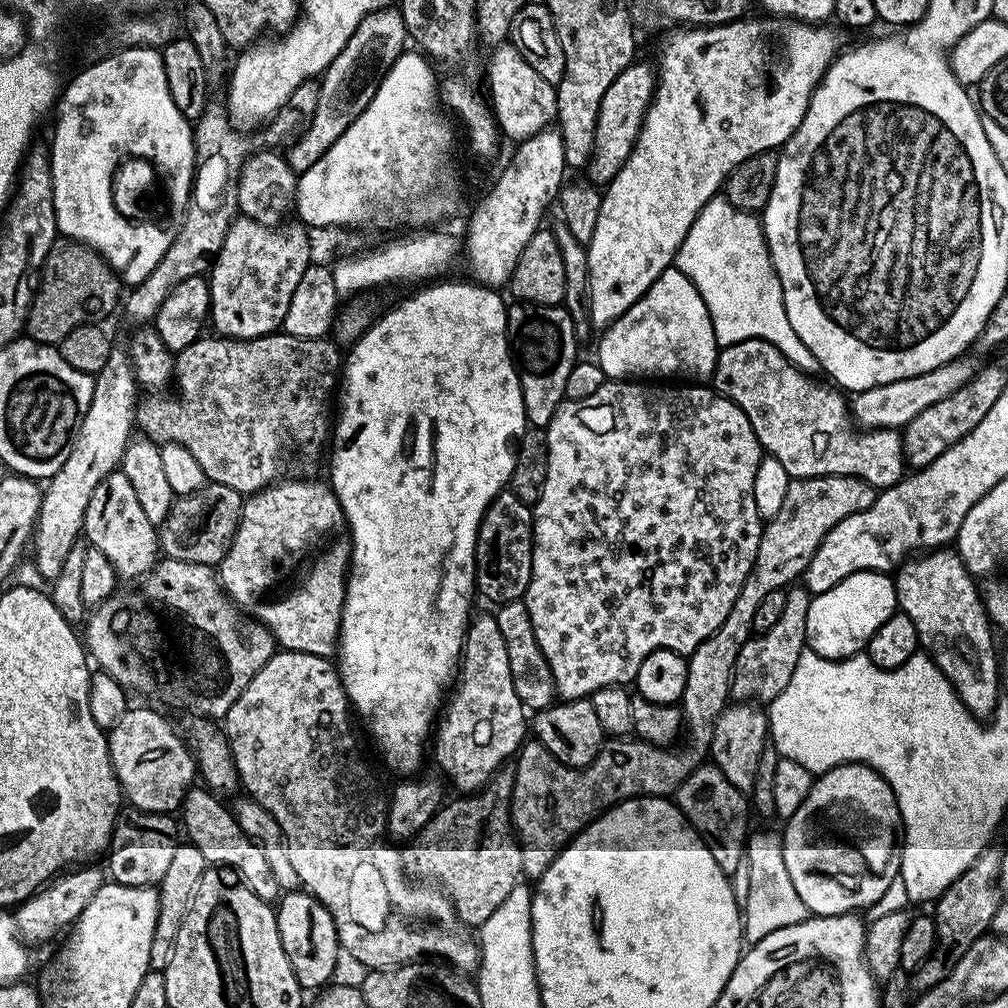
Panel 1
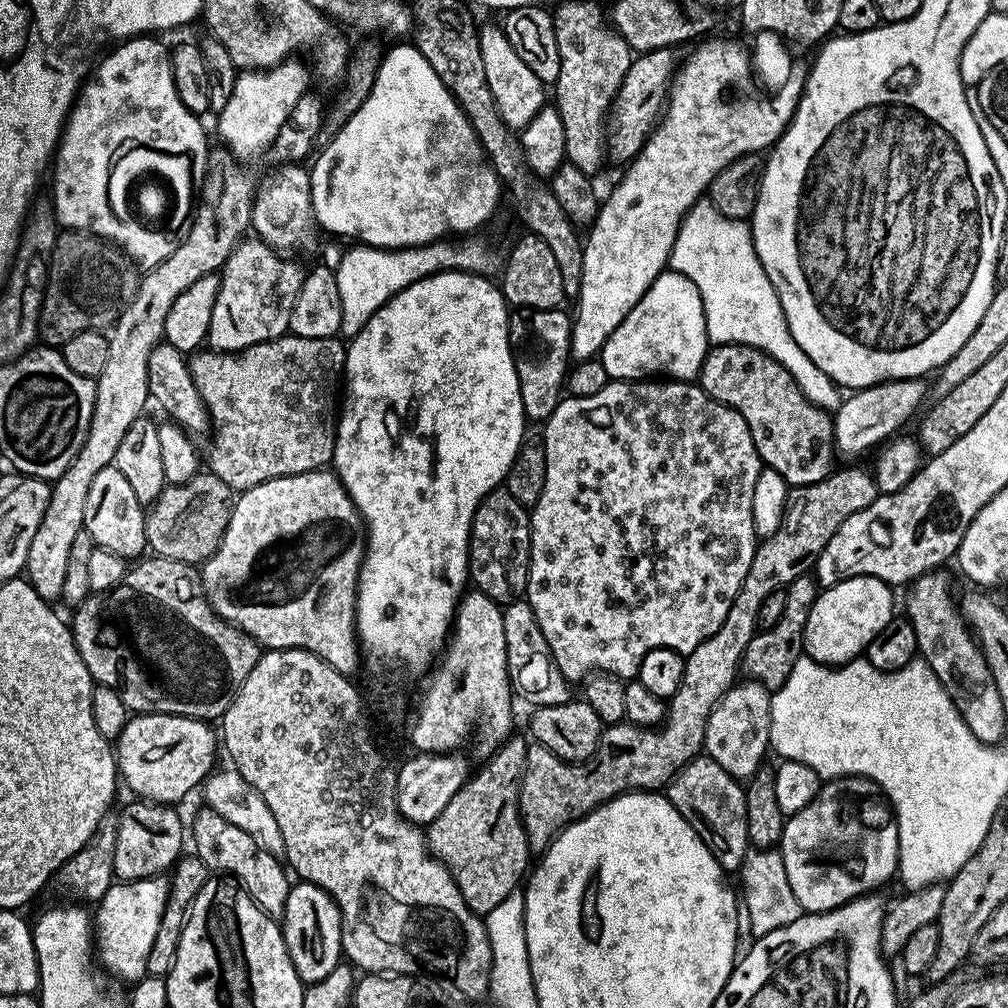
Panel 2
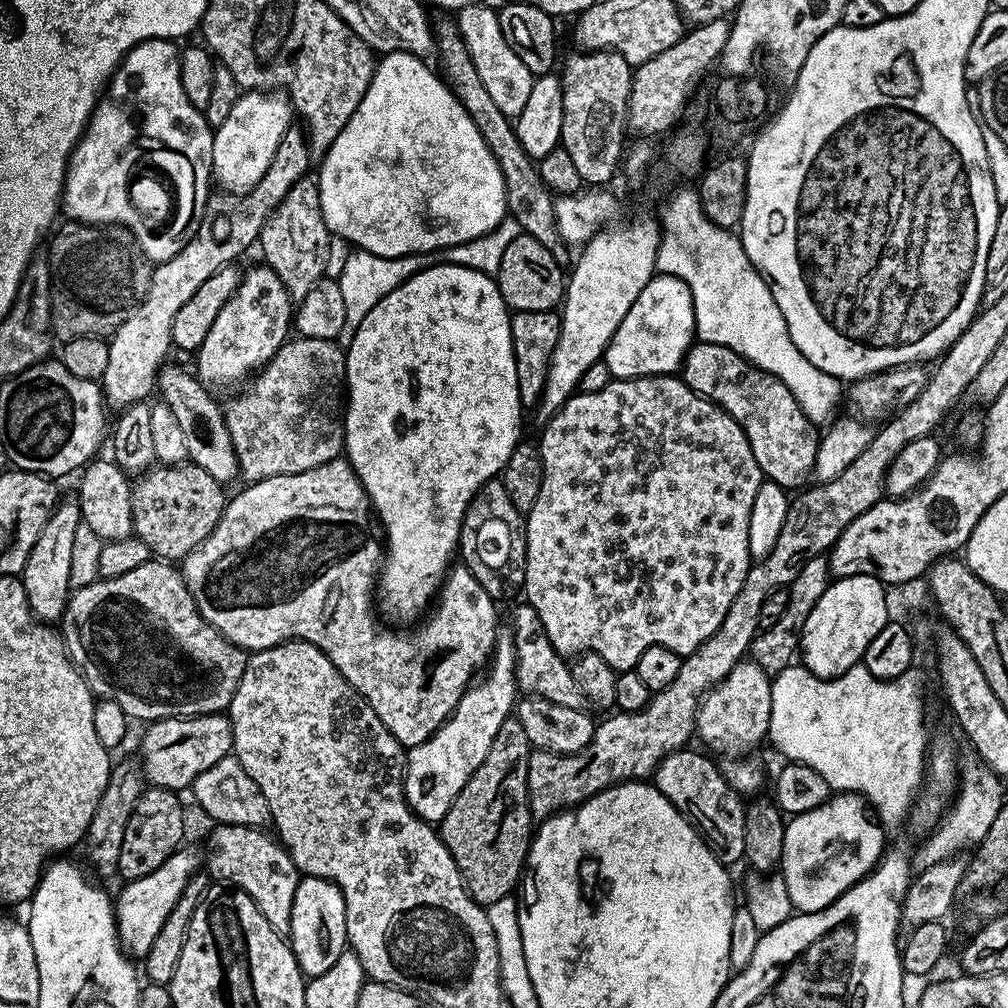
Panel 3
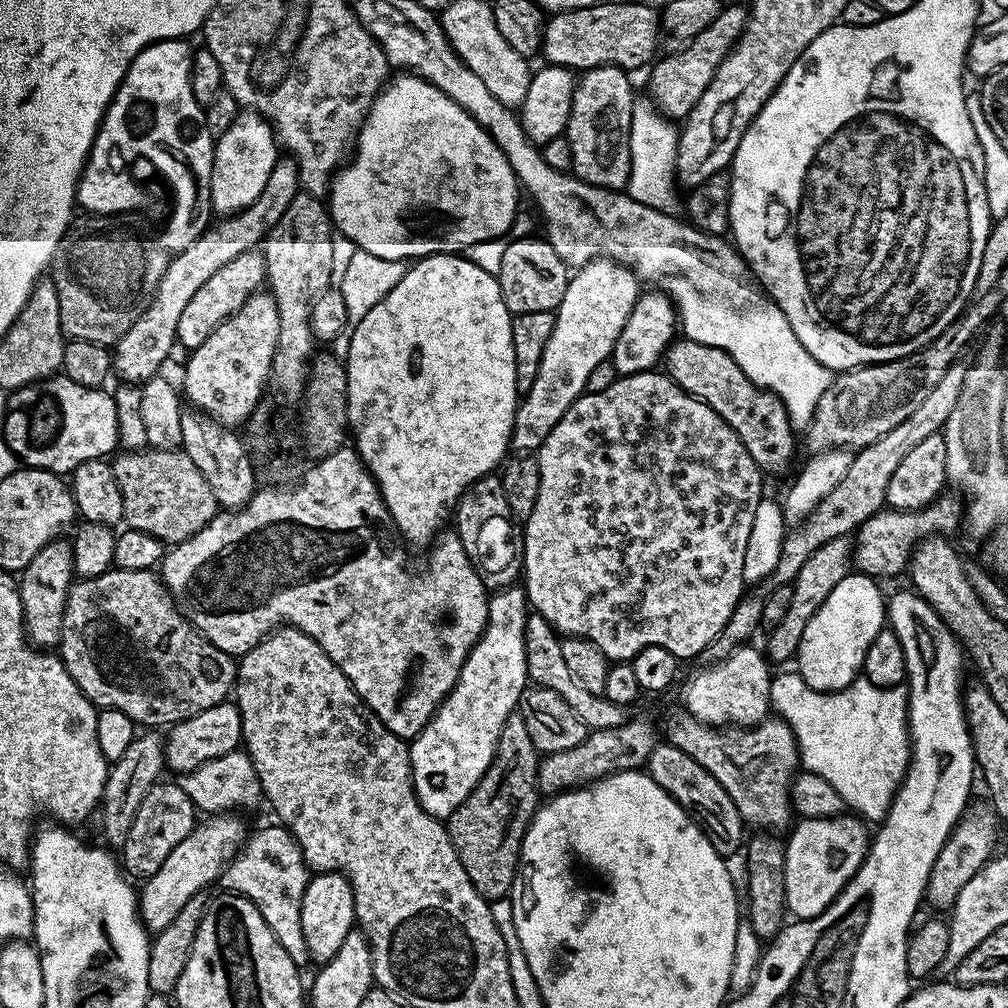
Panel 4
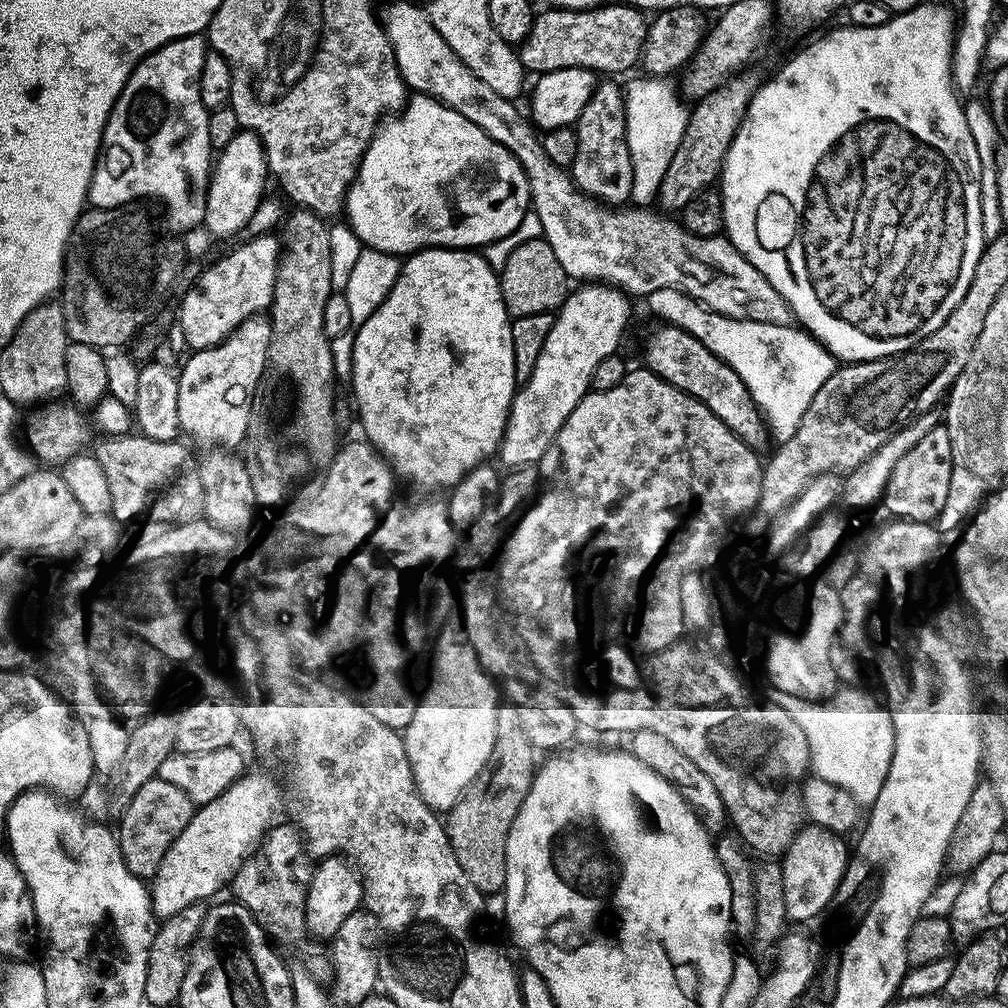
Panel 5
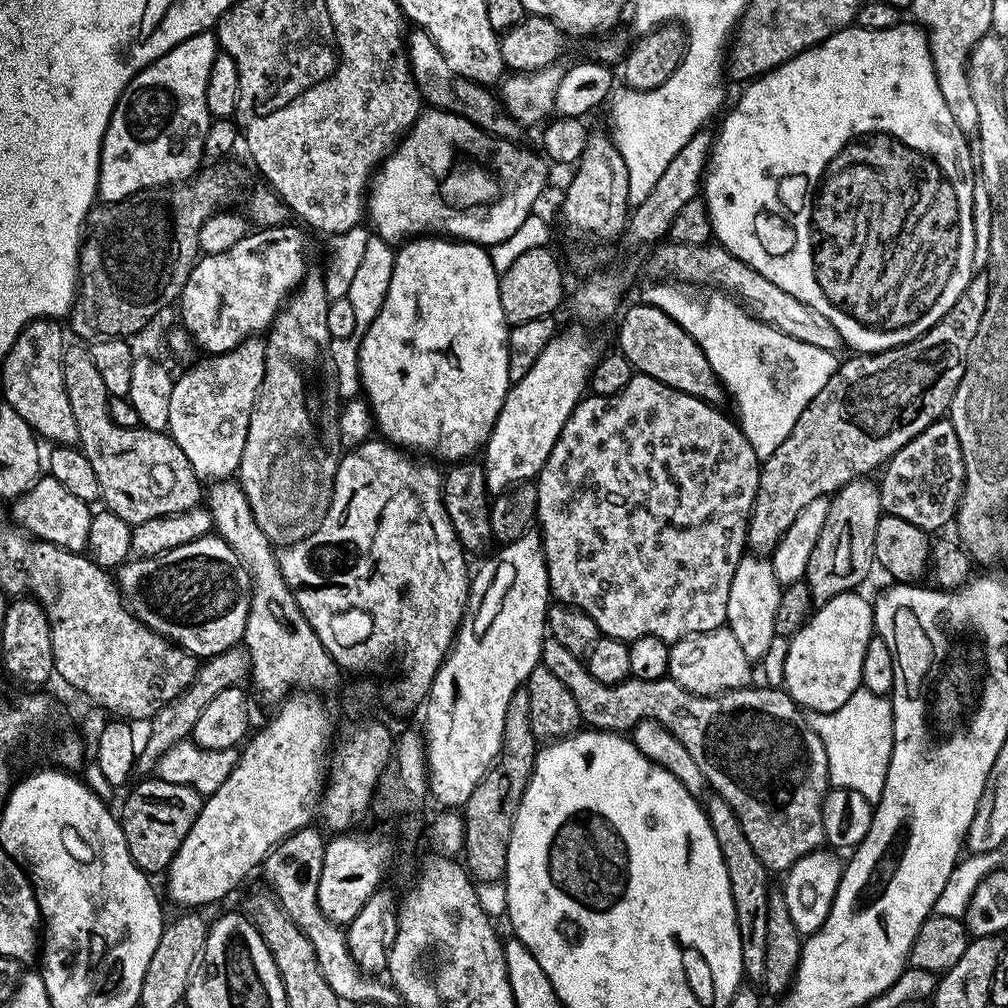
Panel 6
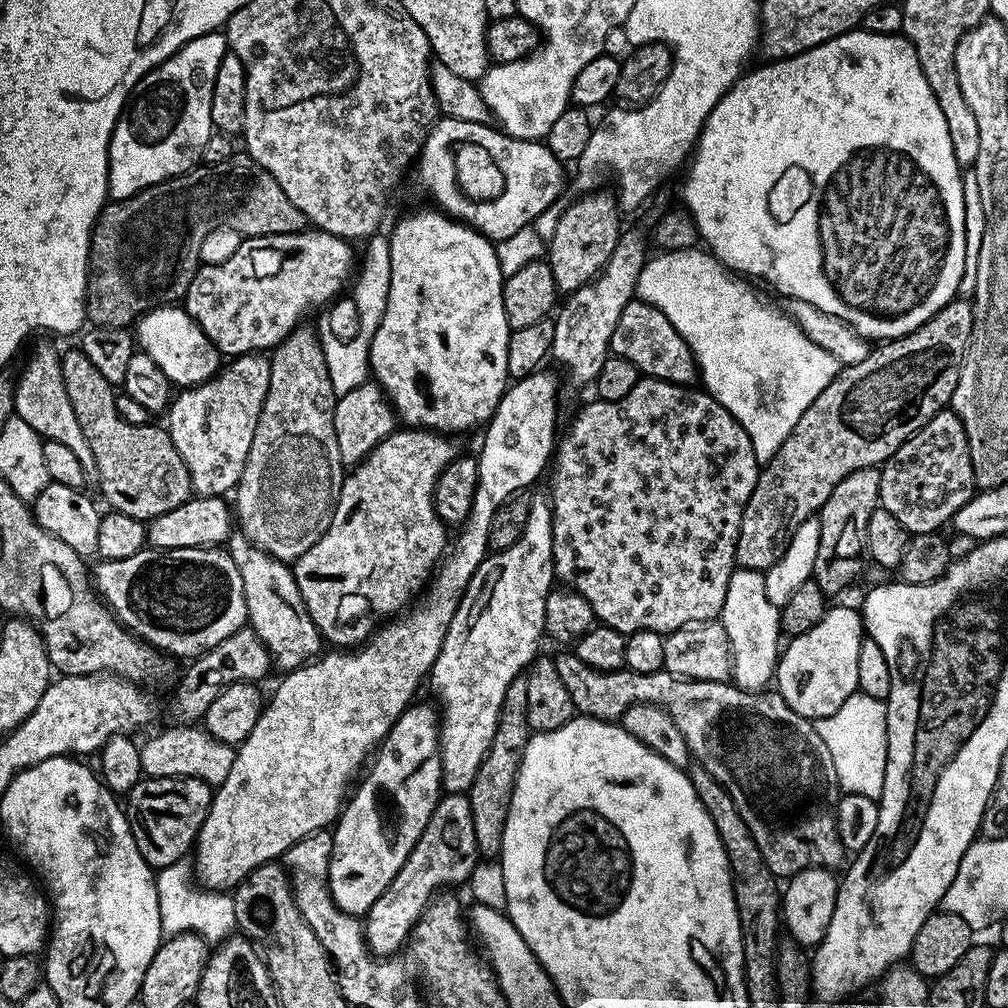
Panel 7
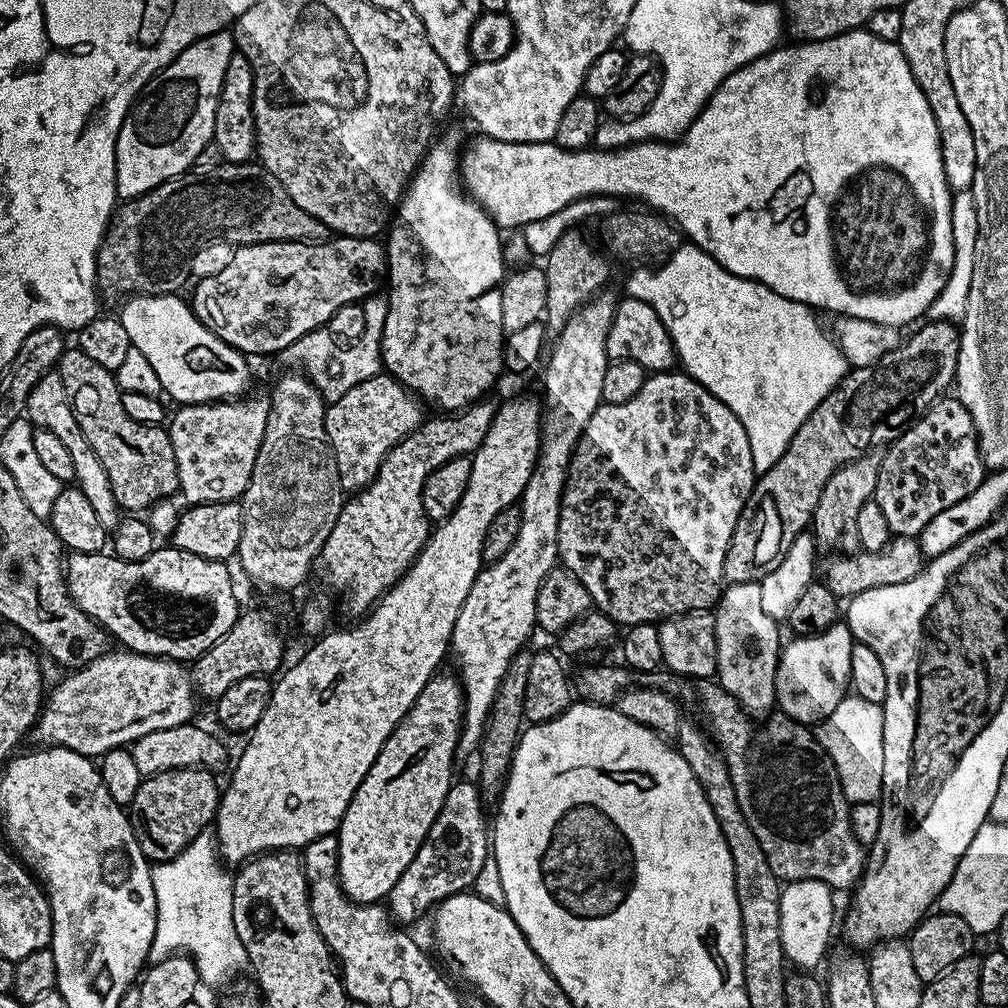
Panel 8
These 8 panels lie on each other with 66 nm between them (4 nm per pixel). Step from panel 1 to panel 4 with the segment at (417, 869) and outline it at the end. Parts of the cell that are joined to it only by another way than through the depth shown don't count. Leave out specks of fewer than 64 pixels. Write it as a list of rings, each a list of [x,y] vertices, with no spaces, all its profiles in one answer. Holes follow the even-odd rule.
[[[519,714],[506,718],[502,730],[498,734],[496,756],[486,774],[474,786],[470,795],[454,810],[454,814],[446,821],[448,837],[452,840],[454,850],[470,878],[470,882],[485,900],[503,900],[511,893],[512,883],[516,880],[516,866],[520,863],[520,847],[528,824],[535,816],[538,807],[538,785],[536,772],[540,768],[540,760],[534,742],[530,742],[530,733],[526,731],[526,722],[522,722]]]

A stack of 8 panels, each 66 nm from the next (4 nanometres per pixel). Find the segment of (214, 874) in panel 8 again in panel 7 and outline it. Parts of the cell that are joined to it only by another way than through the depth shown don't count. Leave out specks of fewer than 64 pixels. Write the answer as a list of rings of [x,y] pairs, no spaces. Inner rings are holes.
[[[187,863],[172,864],[155,873],[160,907],[160,930],[165,937],[179,932],[195,932],[209,942],[223,942],[233,935],[236,915],[231,895],[224,890],[209,890],[194,879],[194,872]]]

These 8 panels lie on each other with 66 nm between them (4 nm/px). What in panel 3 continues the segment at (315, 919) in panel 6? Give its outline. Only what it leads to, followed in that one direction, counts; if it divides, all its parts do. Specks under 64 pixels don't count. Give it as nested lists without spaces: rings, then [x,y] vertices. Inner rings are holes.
[[[216,824],[208,836],[207,875],[213,881],[238,888],[258,906],[262,918],[270,922],[272,929],[287,937],[290,930],[290,910],[294,906],[294,890],[302,873],[290,858],[287,848],[275,835],[264,833],[263,827],[251,828],[241,824]],[[216,879],[216,880],[215,880]]]

